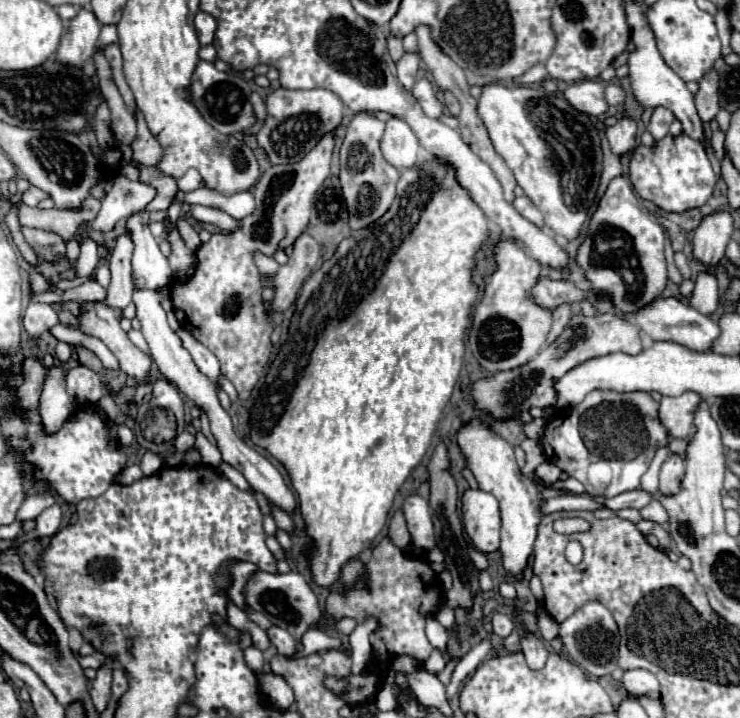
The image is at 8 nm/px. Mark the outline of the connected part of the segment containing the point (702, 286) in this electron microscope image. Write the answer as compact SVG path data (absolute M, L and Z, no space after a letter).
M700 271L694 281L694 291L688 305L702 315L712 315L718 309L718 281L714 271Z

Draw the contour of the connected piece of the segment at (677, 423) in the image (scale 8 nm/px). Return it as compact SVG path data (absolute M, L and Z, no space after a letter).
M686 391L678 397L662 397L658 417L666 427L668 435L674 439L688 439L694 433L692 413L700 397L692 391Z

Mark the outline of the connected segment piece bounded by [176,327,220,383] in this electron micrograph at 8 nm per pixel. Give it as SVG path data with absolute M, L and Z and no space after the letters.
M180 327L176 333L180 335L184 347L190 351L190 355L192 355L196 367L198 367L204 375L208 375L210 381L216 383L216 379L218 379L218 375L220 375L220 367L218 367L218 359L216 359L216 355L214 355L212 351L208 351L202 343L198 343L186 329Z

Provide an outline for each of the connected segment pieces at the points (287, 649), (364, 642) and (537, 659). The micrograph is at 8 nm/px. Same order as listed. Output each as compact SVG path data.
M272 625L270 629L266 629L266 633L270 637L270 643L276 645L278 653L284 653L284 655L296 653L296 643L294 643L294 639L290 637L290 633L286 629L280 629L280 627Z
M370 617L370 619L366 619L364 623L360 623L352 631L352 661L354 661L352 663L352 673L360 673L366 667L368 659L370 659L372 647L370 647L368 637L370 637L370 633L372 633L374 627L376 627L376 621Z
M528 635L528 637L520 637L520 641L522 641L522 653L526 657L528 667L530 669L542 669L546 665L546 659L548 659L548 649L540 641L540 637Z

